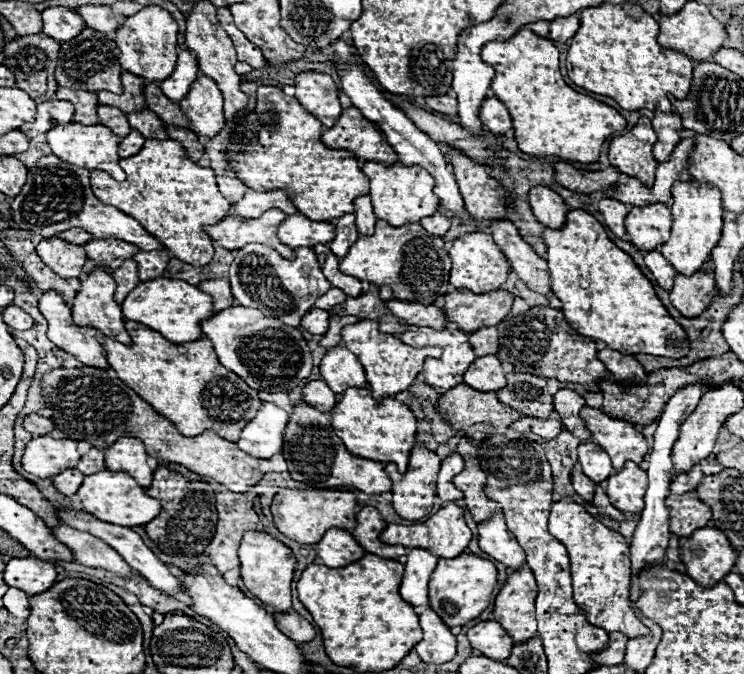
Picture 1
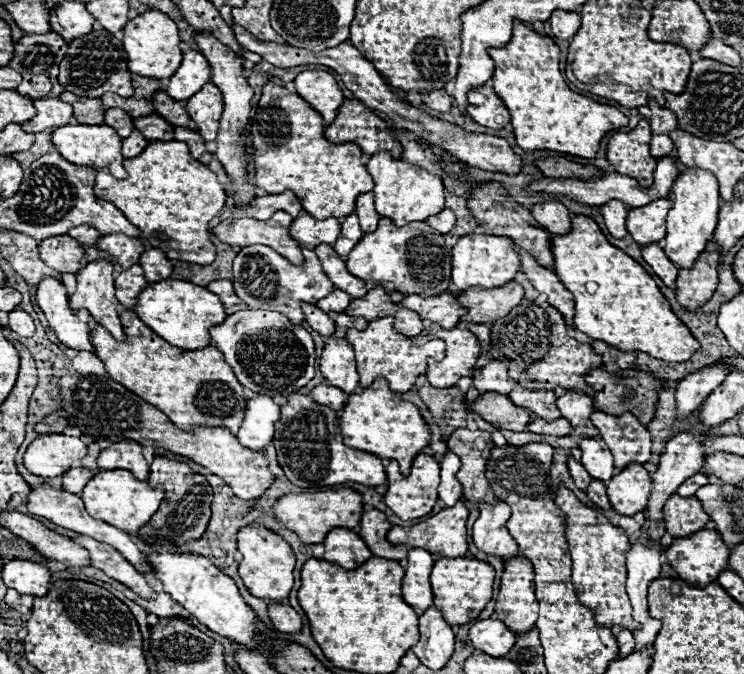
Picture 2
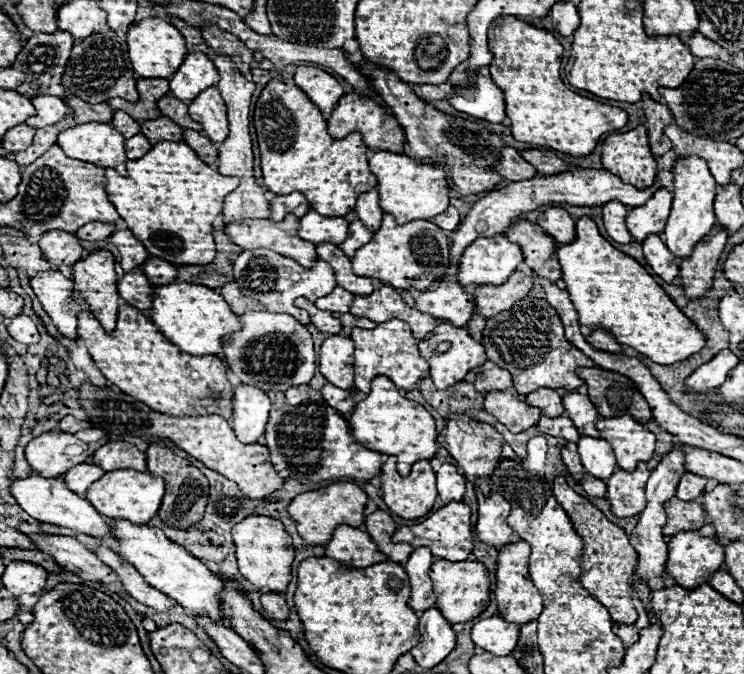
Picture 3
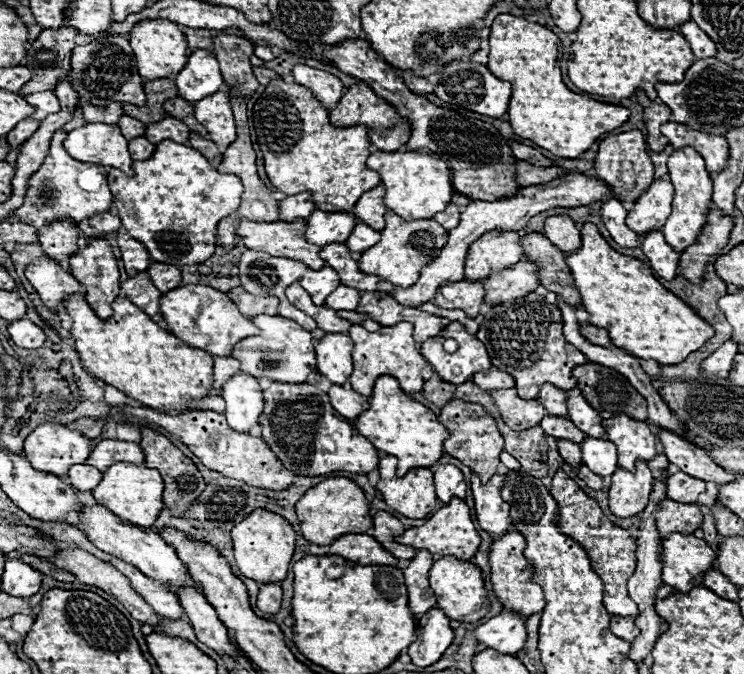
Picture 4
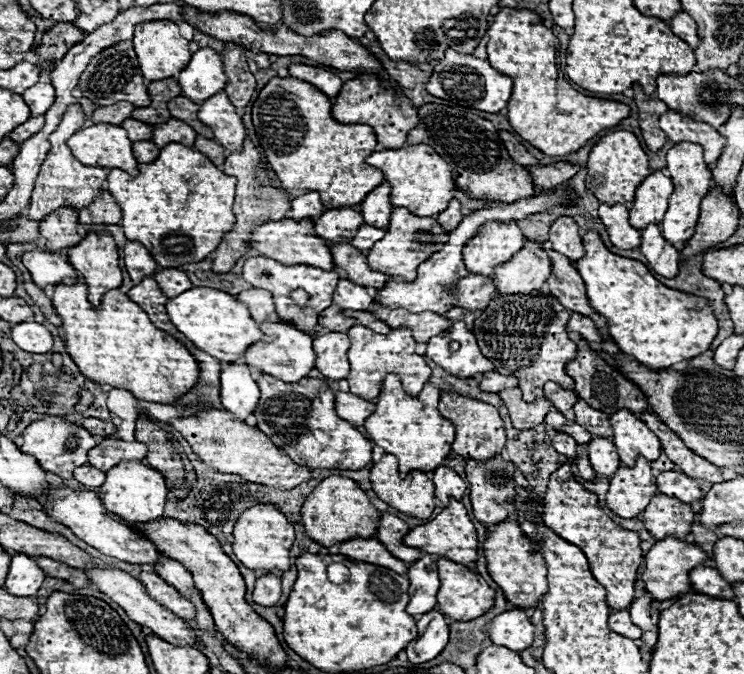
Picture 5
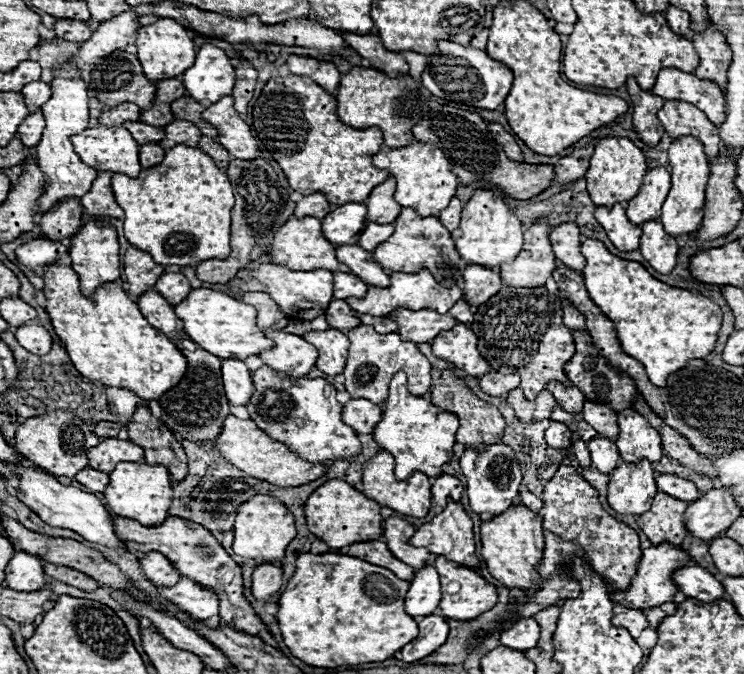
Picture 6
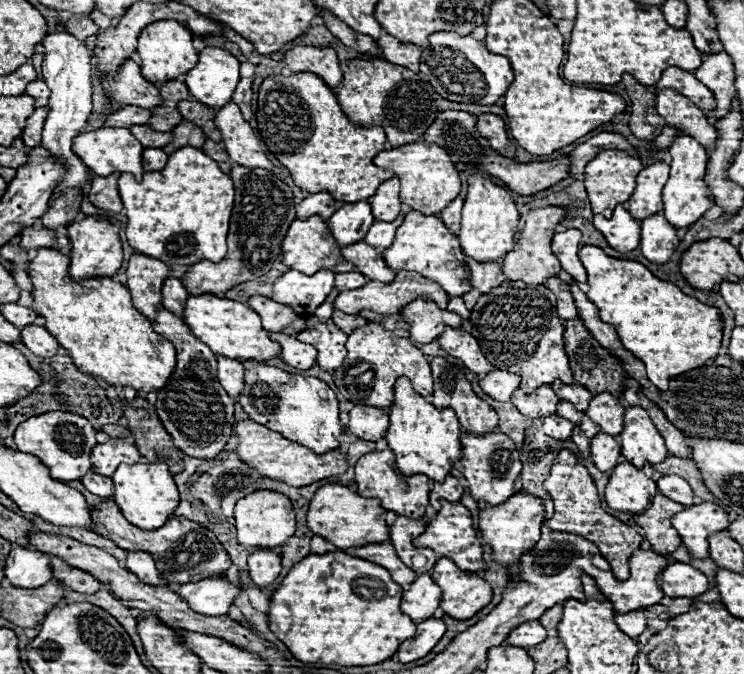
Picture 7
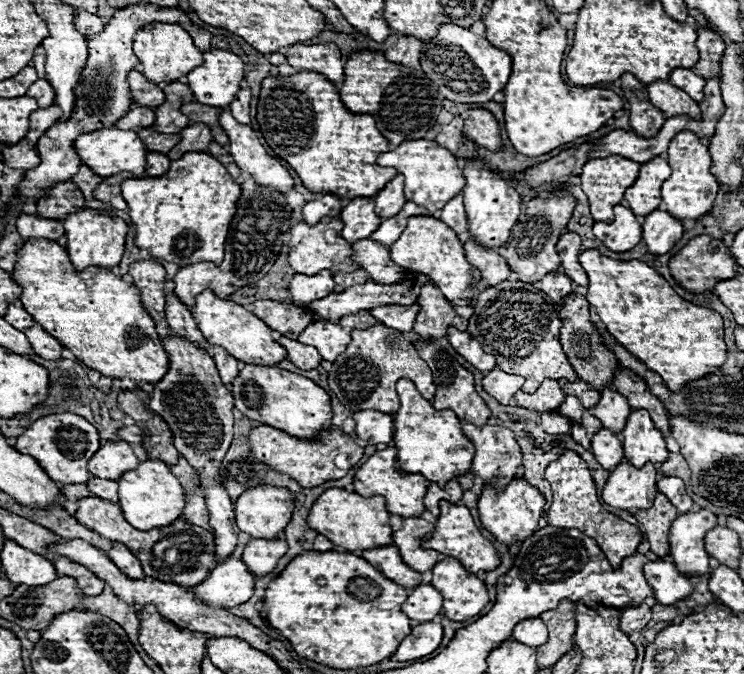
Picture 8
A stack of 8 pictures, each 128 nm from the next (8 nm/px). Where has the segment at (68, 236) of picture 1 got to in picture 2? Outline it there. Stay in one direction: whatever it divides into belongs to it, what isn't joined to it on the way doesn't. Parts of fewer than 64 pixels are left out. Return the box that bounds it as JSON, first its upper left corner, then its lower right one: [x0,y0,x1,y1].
[68,226,102,246]

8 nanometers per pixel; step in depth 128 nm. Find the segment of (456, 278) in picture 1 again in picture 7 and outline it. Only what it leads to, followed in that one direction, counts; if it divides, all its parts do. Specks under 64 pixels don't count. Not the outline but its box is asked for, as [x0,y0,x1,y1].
[458,174,520,262]

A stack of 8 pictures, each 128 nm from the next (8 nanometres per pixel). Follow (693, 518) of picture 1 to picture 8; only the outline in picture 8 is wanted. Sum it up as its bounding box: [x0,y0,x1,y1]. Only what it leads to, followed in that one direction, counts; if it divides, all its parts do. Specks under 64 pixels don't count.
[636,494,678,556]

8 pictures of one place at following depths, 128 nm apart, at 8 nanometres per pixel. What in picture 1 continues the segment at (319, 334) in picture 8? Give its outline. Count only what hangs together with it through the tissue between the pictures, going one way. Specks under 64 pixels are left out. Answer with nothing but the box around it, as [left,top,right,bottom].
[320,346,366,394]

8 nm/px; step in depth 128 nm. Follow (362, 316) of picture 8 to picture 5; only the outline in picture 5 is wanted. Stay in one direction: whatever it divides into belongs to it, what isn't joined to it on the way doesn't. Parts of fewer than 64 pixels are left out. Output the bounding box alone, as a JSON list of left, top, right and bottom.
[318,306,356,332]

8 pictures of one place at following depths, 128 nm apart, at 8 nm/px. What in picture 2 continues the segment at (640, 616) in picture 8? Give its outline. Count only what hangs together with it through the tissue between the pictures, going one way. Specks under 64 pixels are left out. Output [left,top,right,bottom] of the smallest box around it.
[612,626,634,658]

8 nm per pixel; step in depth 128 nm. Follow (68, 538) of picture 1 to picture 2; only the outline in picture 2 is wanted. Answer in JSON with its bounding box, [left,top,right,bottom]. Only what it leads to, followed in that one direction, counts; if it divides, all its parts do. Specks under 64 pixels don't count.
[76,536,156,600]

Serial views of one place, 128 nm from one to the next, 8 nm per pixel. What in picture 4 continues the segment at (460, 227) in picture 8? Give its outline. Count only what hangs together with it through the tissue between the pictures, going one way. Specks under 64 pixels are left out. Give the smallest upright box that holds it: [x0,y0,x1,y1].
[434,204,460,230]

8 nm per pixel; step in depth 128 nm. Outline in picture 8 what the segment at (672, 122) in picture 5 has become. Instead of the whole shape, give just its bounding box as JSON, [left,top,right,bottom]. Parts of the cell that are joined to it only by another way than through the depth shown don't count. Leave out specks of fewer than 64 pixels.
[646,80,700,120]

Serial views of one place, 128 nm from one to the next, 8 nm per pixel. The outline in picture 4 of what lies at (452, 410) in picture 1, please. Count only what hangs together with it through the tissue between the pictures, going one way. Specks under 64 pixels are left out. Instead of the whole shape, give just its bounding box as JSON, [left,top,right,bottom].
[492,388,546,430]

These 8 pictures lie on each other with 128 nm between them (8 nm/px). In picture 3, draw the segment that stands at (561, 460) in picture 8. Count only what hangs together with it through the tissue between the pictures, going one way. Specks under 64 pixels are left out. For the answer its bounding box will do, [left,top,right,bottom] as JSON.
[554,476,638,624]

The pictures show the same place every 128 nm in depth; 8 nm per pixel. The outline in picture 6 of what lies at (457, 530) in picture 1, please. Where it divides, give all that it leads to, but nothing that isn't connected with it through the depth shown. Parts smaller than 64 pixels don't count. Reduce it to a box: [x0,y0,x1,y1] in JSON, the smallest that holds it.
[410,502,480,568]

